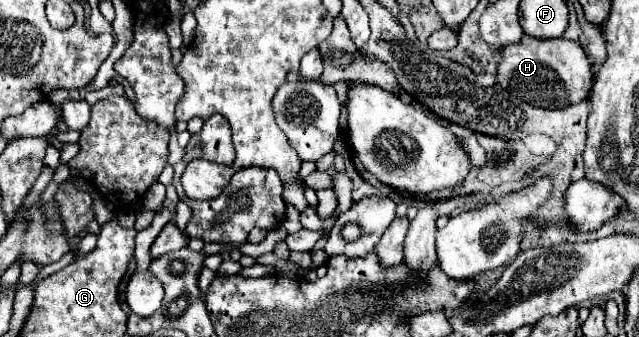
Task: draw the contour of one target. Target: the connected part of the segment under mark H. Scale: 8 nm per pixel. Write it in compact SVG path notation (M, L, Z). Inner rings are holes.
M522 36L518 44L502 48L502 62L498 64L498 84L514 94L520 94L520 100L524 100L530 106L562 110L590 96L594 76L592 64L580 42L566 38L538 40Z

